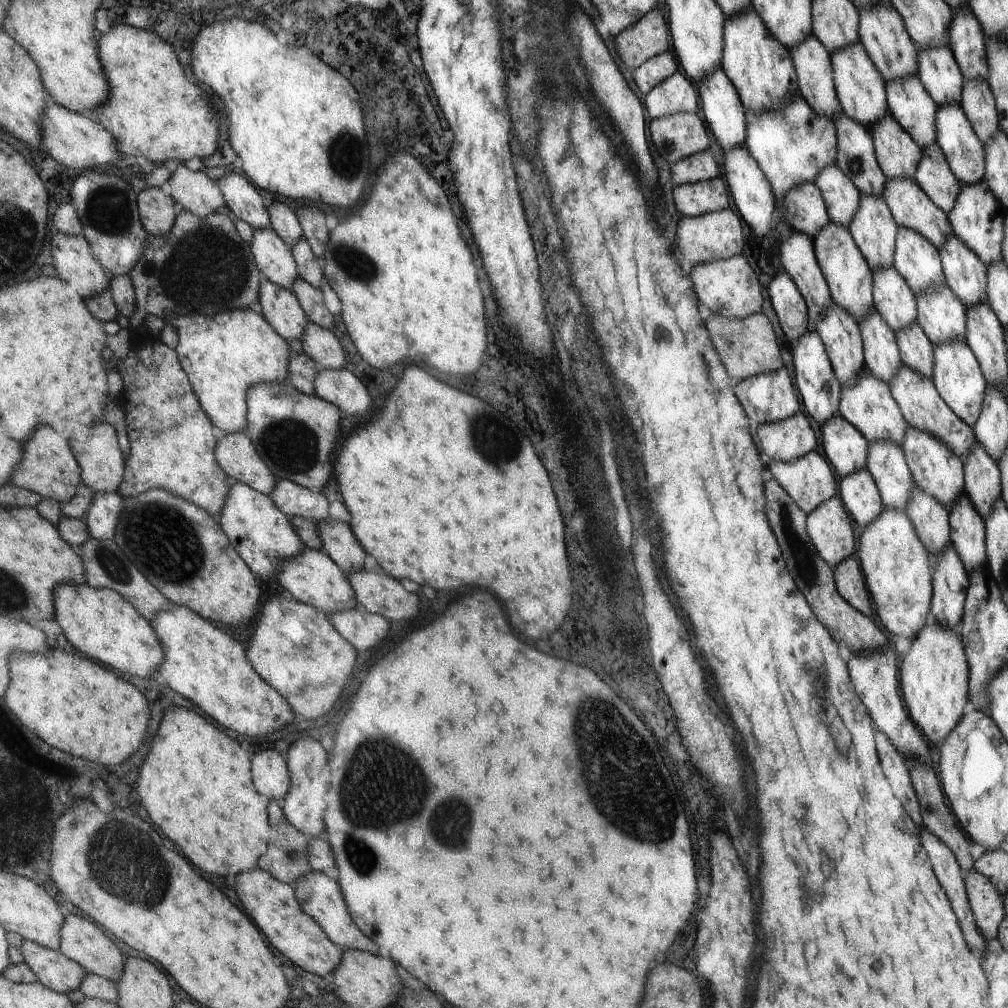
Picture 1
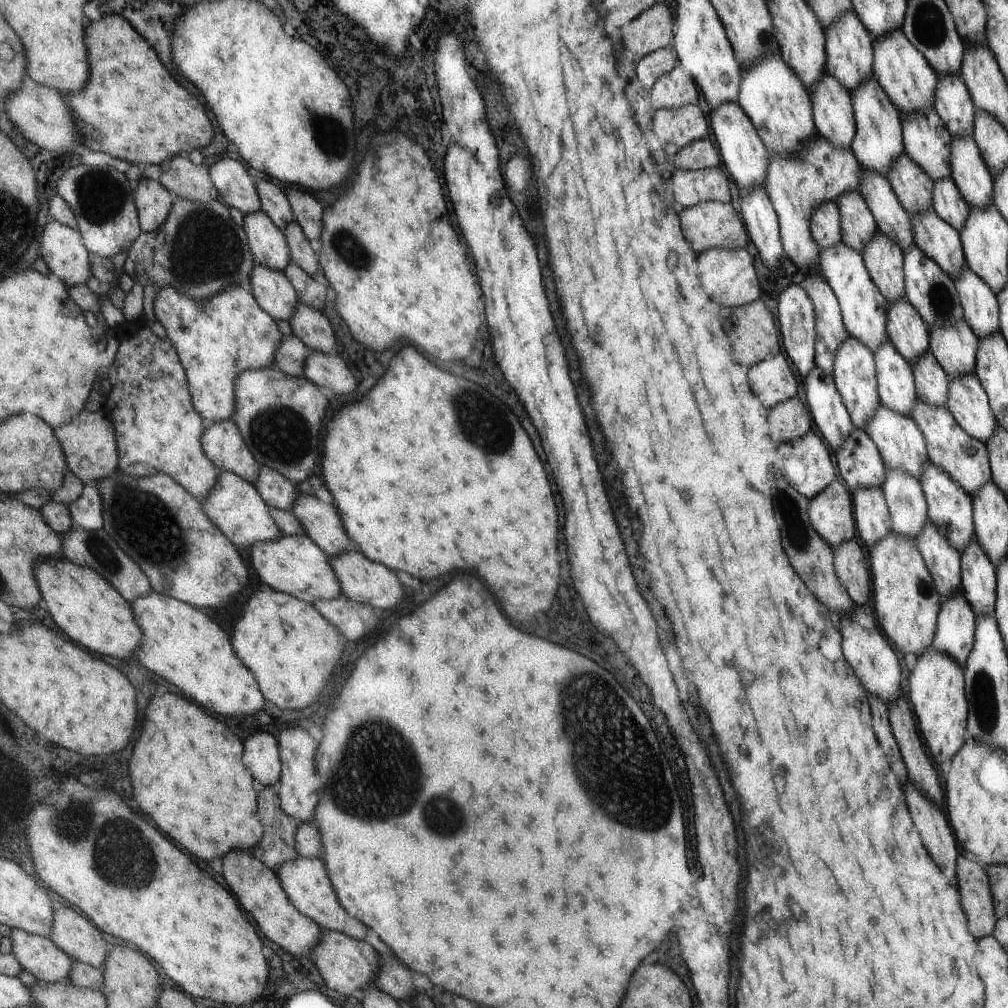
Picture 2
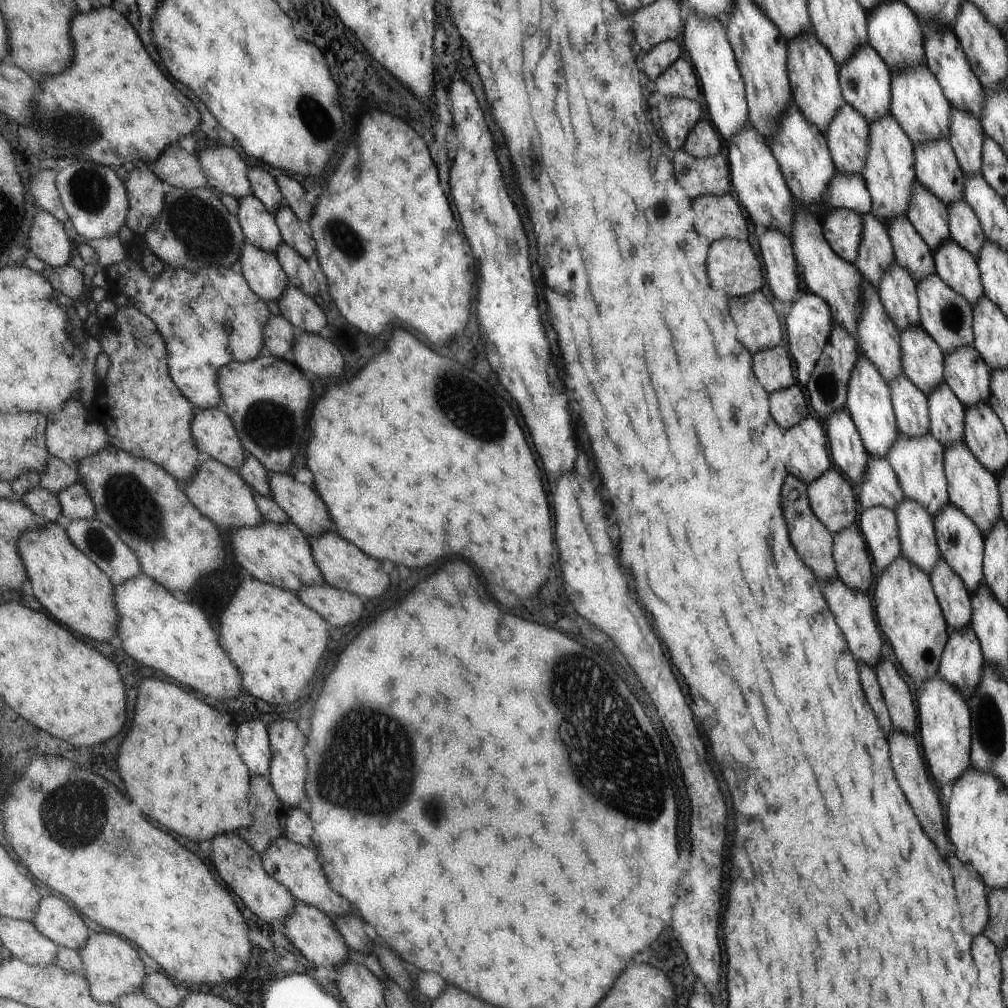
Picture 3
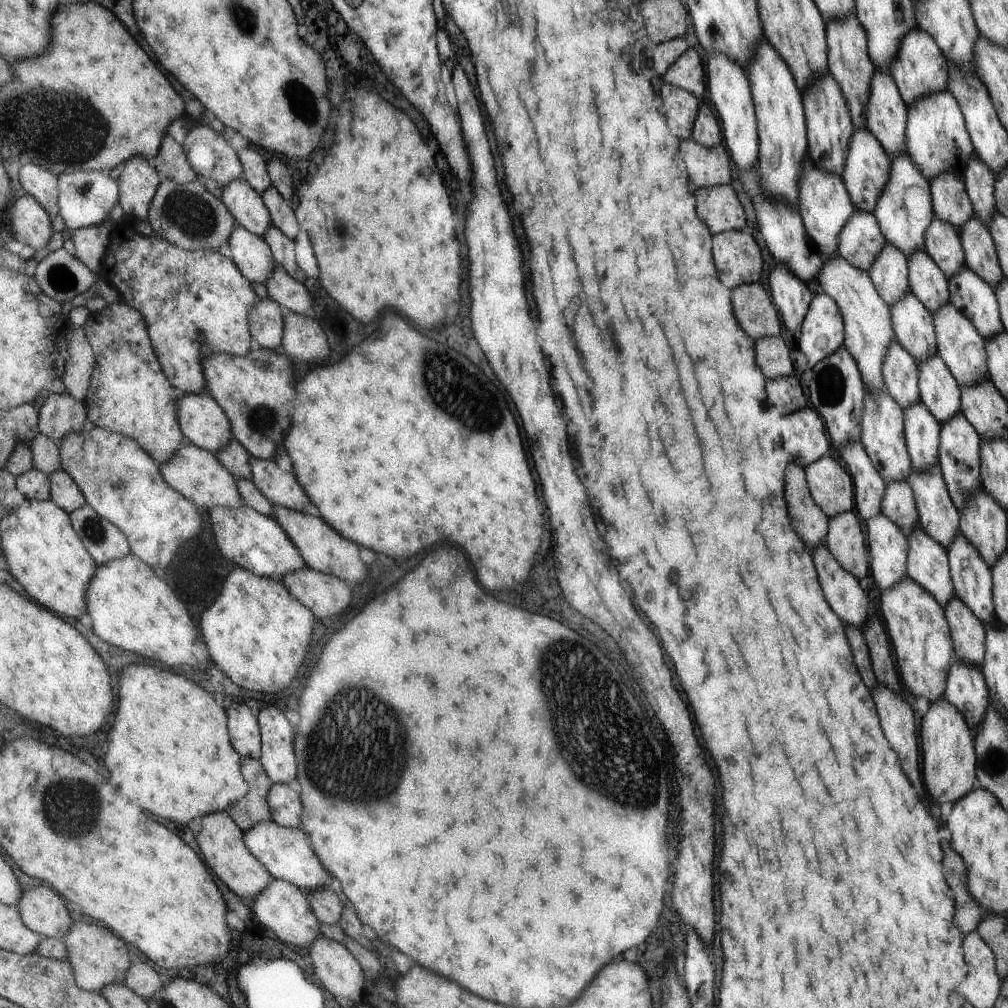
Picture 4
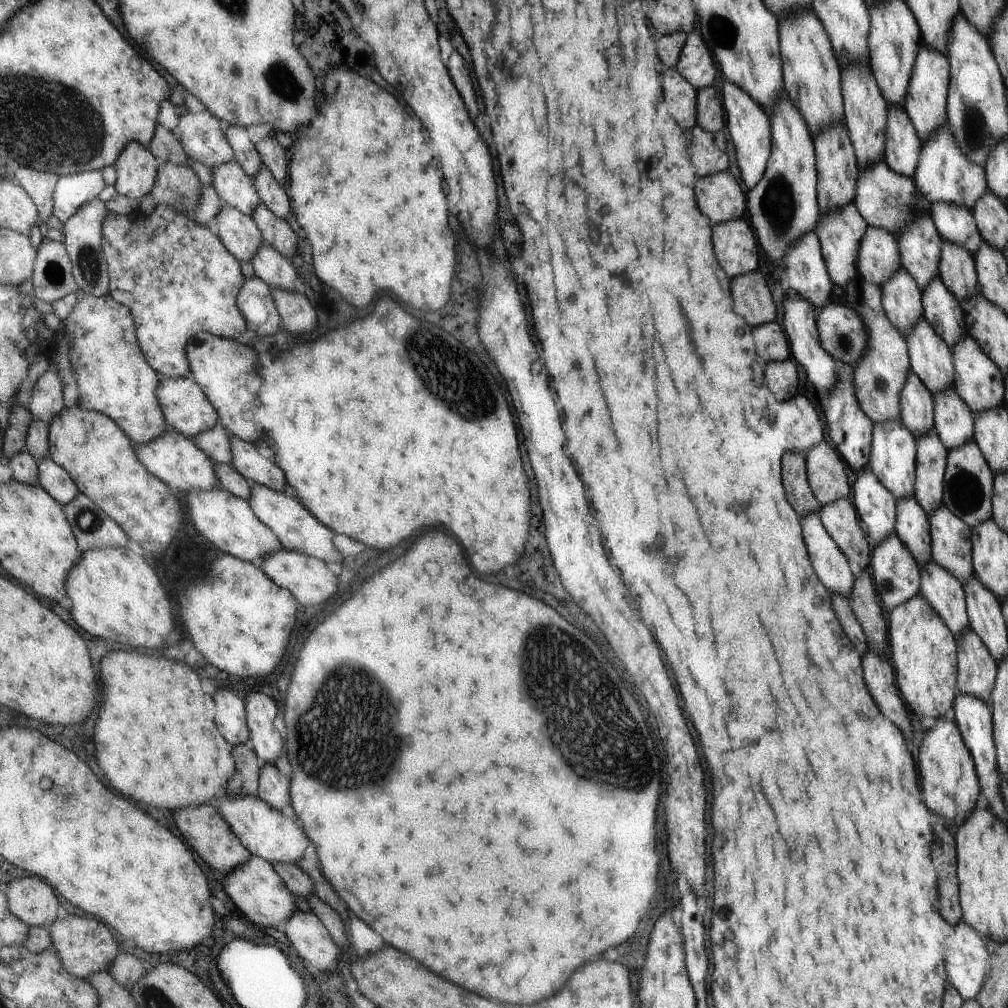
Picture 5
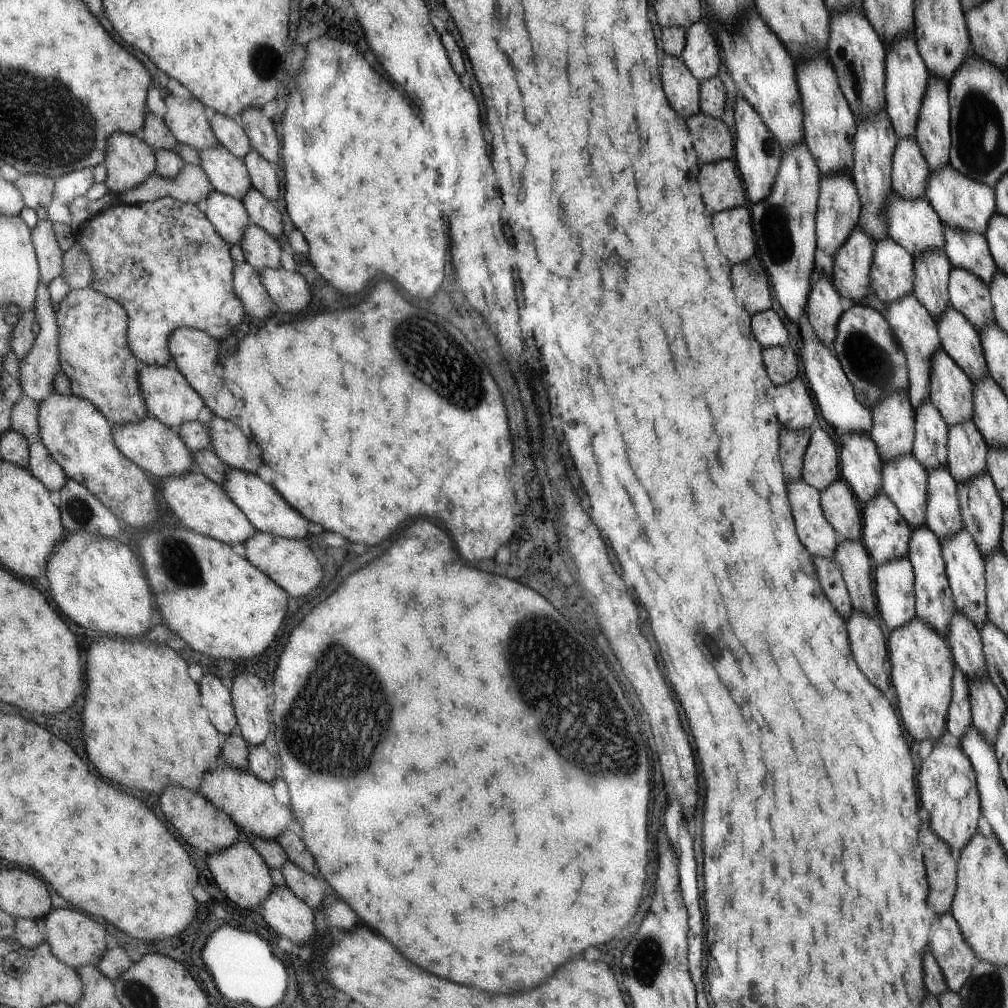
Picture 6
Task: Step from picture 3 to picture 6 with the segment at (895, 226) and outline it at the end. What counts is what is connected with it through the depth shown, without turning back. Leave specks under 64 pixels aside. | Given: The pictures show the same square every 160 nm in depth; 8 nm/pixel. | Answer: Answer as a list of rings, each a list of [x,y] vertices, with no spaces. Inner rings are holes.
[[[945,306],[942,314],[937,314],[934,319],[937,324],[939,342],[942,350],[958,364],[959,367],[969,376],[970,382],[975,382],[977,378],[988,374],[985,356],[983,355],[981,337],[974,330],[974,324],[961,315],[954,307]]]

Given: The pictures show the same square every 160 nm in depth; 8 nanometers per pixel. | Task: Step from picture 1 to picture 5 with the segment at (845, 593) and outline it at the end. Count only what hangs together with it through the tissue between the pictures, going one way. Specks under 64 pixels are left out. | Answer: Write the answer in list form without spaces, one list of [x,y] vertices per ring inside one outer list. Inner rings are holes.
[[[846,497],[822,506],[818,515],[827,534],[846,559],[857,562],[857,566],[863,568],[869,562],[869,546],[861,534],[856,509]]]

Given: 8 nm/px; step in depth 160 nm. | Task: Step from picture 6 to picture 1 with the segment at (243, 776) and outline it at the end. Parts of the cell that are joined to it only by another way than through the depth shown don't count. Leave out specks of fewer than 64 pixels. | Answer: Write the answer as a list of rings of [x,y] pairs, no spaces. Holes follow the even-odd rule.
[[[311,870],[296,878],[293,887],[301,910],[314,918],[336,945],[343,949],[355,949],[377,955],[378,945],[358,929],[346,906],[341,888],[332,874]]]

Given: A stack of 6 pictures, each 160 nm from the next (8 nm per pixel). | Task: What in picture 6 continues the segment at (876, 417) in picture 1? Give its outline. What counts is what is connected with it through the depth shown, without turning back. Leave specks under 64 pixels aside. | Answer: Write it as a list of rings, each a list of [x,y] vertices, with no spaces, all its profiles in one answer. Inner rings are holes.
[[[963,527],[959,532],[951,534],[951,538],[942,539],[941,552],[942,559],[945,560],[946,578],[953,592],[954,606],[957,606],[963,614],[967,614],[967,620],[971,620],[979,627],[981,622],[986,622],[986,580],[985,559],[979,551],[978,544]]]

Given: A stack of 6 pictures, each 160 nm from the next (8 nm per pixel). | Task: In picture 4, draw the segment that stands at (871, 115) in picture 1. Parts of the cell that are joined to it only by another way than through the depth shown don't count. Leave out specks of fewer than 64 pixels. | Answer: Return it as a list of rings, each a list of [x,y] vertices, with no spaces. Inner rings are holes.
[[[899,152],[895,156],[889,156],[889,159],[890,175],[882,197],[877,200],[871,214],[877,220],[886,243],[892,243],[903,254],[909,256],[915,253],[915,250],[924,250],[926,228],[934,219],[930,184],[907,152]]]

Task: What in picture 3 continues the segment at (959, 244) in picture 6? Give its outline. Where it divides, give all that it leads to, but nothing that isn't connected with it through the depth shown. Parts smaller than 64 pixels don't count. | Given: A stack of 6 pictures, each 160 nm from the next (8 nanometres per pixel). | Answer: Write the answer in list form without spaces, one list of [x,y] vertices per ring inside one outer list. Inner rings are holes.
[[[949,141],[915,144],[913,153],[914,174],[927,191],[945,206],[963,200],[965,176]]]

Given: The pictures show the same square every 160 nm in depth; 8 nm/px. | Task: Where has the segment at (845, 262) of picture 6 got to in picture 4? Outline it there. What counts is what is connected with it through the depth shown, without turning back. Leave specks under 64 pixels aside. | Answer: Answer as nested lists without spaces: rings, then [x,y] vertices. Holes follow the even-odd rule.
[[[807,155],[802,163],[802,179],[798,185],[798,214],[805,224],[806,234],[814,240],[823,258],[831,258],[838,253],[838,237],[842,227],[850,221],[851,214],[854,214],[853,200],[843,183],[841,176],[831,174],[827,170],[819,170],[813,159]]]

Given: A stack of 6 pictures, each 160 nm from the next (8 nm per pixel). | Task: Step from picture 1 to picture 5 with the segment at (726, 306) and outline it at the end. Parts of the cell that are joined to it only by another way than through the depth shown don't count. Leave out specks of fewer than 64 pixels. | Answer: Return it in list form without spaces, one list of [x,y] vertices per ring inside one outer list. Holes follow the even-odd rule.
[[[743,217],[715,224],[715,256],[727,274],[750,273],[757,268],[757,244]]]

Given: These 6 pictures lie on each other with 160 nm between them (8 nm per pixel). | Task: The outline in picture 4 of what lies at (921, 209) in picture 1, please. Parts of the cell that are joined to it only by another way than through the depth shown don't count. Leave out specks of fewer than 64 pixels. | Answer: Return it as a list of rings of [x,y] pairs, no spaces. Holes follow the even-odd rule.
[[[963,264],[949,276],[949,294],[949,301],[974,324],[984,340],[1004,330],[993,288],[970,267]]]

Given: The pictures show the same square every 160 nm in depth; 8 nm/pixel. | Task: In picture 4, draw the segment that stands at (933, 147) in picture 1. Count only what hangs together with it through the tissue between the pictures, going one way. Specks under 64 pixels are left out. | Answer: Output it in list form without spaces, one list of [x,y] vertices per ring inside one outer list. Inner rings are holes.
[[[974,215],[966,225],[959,226],[957,231],[961,237],[962,250],[965,252],[964,264],[992,288],[998,286],[1004,275],[998,264],[993,236],[982,220]]]

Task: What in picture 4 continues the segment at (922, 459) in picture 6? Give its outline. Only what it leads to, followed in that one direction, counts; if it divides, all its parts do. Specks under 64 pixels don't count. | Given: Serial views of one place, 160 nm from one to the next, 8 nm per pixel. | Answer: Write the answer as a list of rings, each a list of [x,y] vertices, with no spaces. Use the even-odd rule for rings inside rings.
[[[895,339],[886,351],[882,363],[882,378],[886,383],[886,392],[899,404],[907,408],[920,401],[918,392],[917,362],[903,350],[903,346]]]

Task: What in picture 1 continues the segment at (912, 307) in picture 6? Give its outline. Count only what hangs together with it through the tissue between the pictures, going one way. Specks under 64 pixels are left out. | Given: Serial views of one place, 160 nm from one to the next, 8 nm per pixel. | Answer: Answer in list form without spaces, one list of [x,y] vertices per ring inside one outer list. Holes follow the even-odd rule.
[[[833,164],[826,166],[813,183],[822,193],[830,222],[847,228],[854,220],[859,204],[864,201],[849,176]]]

